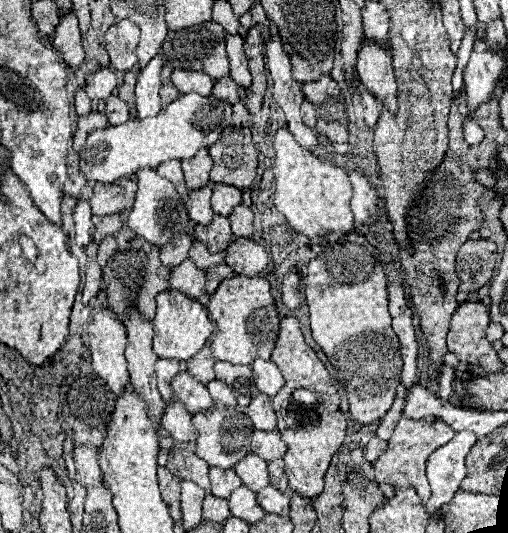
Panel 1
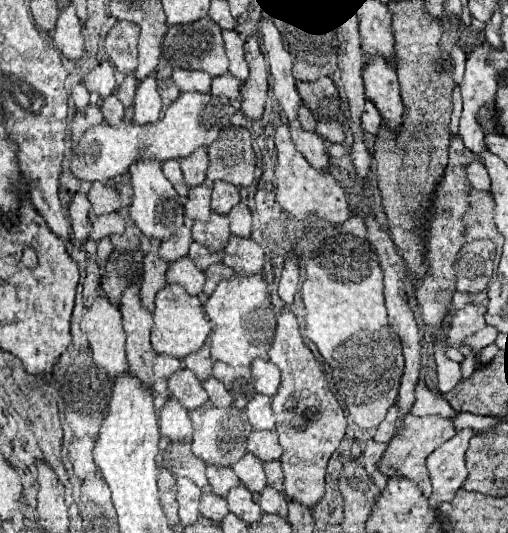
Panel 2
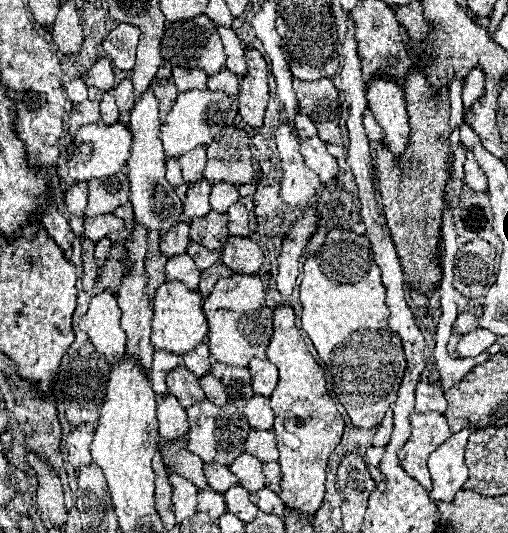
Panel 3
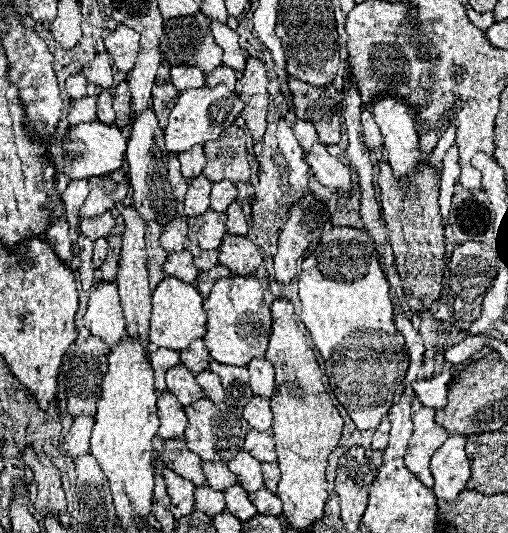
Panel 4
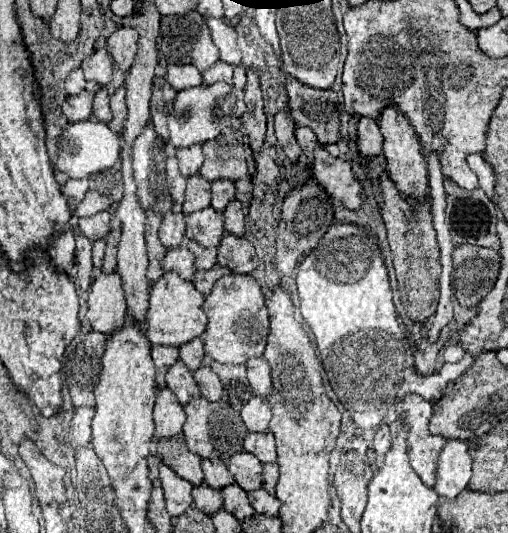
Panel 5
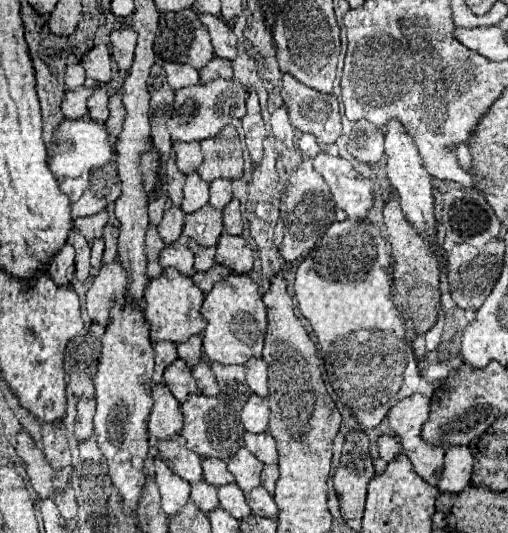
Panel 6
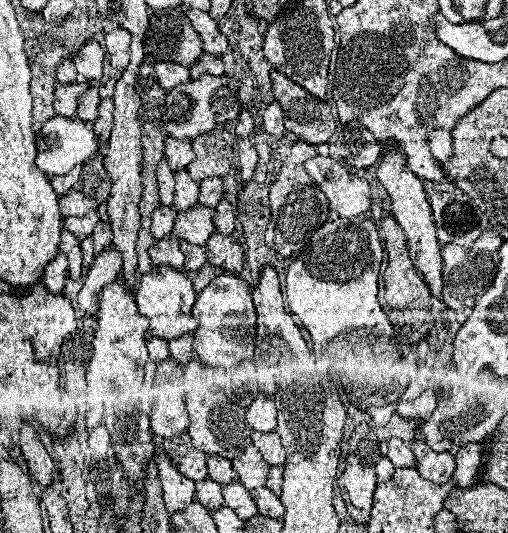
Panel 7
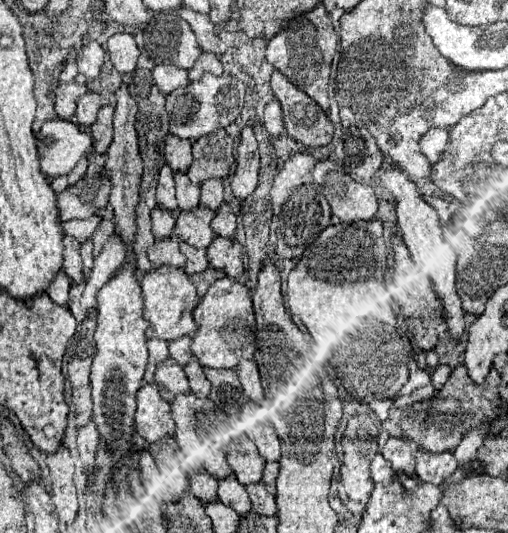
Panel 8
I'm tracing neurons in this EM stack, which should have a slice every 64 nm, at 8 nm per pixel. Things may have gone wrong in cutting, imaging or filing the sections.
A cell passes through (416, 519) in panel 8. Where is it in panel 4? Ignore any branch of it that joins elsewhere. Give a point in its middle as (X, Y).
(402, 514)

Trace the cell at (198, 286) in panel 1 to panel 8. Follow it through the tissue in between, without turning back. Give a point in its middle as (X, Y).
(165, 253)

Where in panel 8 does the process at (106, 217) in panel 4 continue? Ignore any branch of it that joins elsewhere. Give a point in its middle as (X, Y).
(82, 230)

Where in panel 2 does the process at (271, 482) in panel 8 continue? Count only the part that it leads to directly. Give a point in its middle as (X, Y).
(275, 479)

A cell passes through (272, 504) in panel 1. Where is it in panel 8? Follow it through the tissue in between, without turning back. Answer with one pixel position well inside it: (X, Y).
(263, 503)

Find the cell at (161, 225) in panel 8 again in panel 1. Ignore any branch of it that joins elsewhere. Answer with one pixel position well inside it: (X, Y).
(173, 254)

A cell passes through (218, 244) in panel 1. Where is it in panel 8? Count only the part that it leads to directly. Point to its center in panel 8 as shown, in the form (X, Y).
(195, 227)

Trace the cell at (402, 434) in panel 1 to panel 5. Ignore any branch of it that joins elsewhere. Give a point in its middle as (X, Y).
(423, 448)

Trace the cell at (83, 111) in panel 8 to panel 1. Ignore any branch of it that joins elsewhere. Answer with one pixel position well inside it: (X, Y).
(118, 112)

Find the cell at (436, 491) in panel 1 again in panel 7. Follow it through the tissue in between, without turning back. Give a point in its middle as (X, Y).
(468, 457)

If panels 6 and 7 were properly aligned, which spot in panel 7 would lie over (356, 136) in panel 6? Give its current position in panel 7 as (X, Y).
(349, 136)

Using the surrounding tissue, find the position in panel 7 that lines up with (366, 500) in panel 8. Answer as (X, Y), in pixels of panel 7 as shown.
(368, 504)

